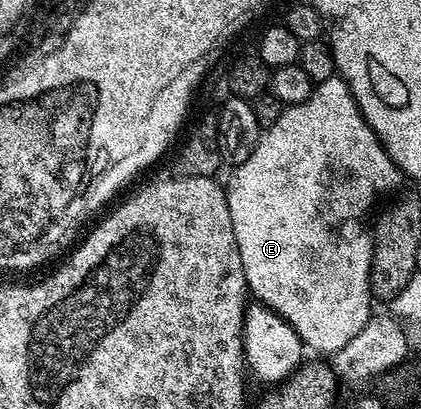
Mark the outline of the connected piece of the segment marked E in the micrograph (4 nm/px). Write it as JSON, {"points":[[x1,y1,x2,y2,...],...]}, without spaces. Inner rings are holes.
{"points":[[331,74,327,80,319,79,314,85,314,92,308,99,299,104,292,104,283,107,280,118,272,122,270,128,265,129,259,135,258,143,254,145,252,154,242,164,233,169,230,181,225,181,226,205,228,214,231,215,232,230,236,234,236,246,240,250,240,262,244,262,244,274,246,275,246,287,249,295,259,304,265,304,267,308,292,326,296,334,301,338,303,345,310,348,314,354,327,352,333,354,340,351,364,326,370,321,372,309,370,300,372,293,370,290,370,267,374,257,374,237,368,224,361,220,361,216,381,198,385,192,390,192,398,183,404,180,403,174,392,162,392,158,384,150,384,146,378,140,377,134,368,126,368,122,362,117,362,111,358,109,358,104,354,96,348,90,348,86,342,81,341,76]]}

